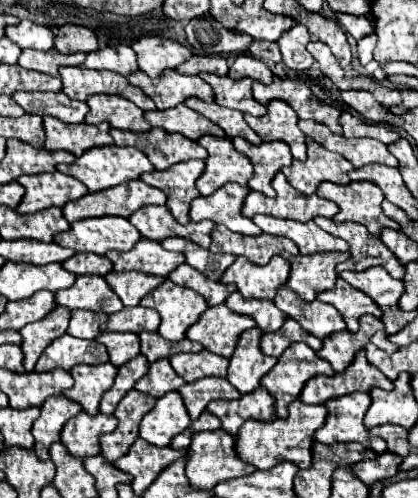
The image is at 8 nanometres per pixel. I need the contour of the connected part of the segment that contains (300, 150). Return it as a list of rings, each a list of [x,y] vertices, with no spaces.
[[[271,101],[267,105],[267,115],[245,115],[245,121],[263,141],[283,141],[291,147],[295,159],[305,157],[305,135],[297,127],[297,113],[285,101]]]

